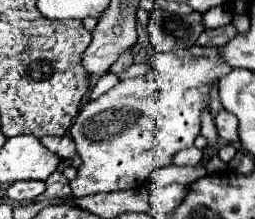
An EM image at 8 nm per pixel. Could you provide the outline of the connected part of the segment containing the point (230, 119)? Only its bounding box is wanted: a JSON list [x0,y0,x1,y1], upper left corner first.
[215,113,239,143]

